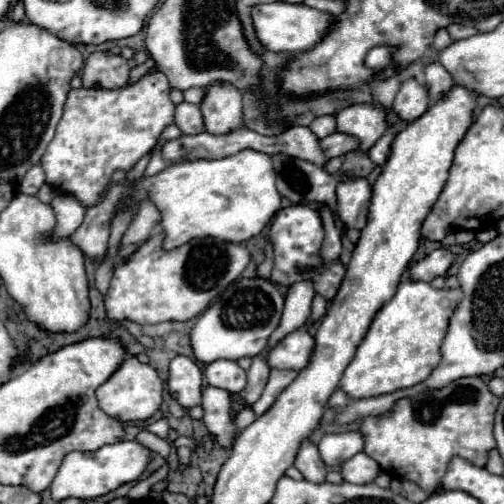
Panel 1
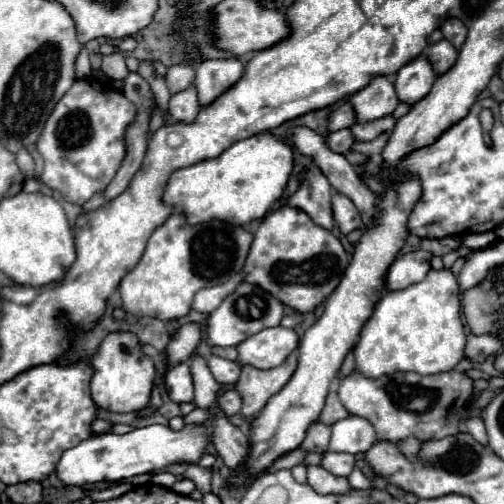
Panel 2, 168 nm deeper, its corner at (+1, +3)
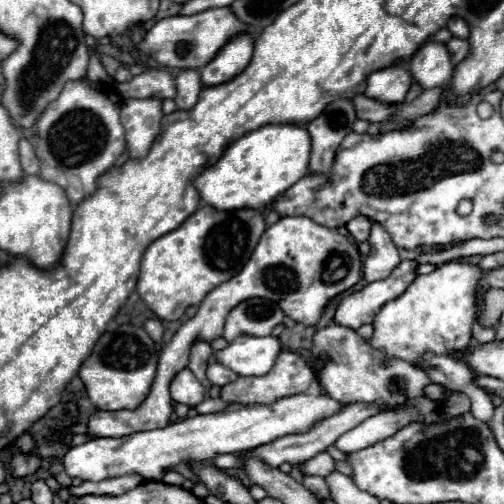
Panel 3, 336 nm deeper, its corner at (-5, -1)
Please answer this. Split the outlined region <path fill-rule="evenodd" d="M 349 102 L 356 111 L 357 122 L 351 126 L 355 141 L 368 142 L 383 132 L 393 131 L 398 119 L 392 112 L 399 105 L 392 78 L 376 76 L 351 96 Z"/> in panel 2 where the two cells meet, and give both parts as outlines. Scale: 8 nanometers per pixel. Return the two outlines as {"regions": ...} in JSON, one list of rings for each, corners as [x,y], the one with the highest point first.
{"regions":[[[[376,76],[370,83],[351,96],[349,102],[356,111],[357,121],[376,120],[392,112],[399,105],[392,78]]],[[[390,113],[382,118],[376,118],[376,120],[357,121],[351,126],[351,131],[355,136],[355,141],[368,142],[383,132],[393,131],[397,122],[398,119],[396,120]]]]}

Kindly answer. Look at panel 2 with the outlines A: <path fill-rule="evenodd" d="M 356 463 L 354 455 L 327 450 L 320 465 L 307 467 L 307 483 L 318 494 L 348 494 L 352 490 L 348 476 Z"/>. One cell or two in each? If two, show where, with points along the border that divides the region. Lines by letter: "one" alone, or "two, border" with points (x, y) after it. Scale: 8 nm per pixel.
A: two, border (318, 465), (336, 475), (347, 477)

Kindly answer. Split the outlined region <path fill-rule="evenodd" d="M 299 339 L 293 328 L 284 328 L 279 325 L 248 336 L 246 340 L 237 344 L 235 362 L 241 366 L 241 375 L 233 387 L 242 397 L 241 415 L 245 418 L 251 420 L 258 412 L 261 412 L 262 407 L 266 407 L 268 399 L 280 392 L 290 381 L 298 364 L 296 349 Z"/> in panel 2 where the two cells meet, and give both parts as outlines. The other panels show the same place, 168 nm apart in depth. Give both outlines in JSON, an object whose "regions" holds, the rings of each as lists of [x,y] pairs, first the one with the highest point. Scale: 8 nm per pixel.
{"regions":[[[[274,326],[248,336],[235,347],[240,366],[270,370],[282,364],[299,345],[299,336],[293,328]]],[[[293,351],[286,360],[270,370],[259,370],[253,366],[241,366],[241,375],[233,386],[242,397],[241,415],[251,420],[268,399],[277,394],[290,381],[298,364],[298,353]]]]}

